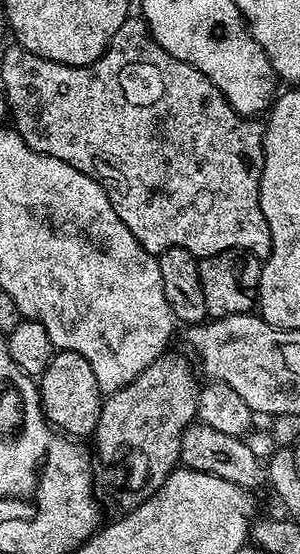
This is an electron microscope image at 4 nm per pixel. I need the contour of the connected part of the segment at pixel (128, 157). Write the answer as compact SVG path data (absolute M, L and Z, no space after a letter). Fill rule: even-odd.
M129 18L122 21L122 29L118 29L118 33L114 33L114 37L110 41L110 45L102 53L102 57L95 59L90 65L80 68L80 75L72 75L72 79L64 79L64 95L68 95L68 99L72 99L72 107L84 107L84 95L88 95L88 99L92 99L92 107L96 107L96 123L72 123L72 127L84 127L84 135L68 135L68 131L60 131L60 127L68 127L68 123L44 123L44 127L48 127L48 139L52 139L52 127L56 127L56 139L52 139L52 143L56 143L56 151L60 151L60 147L64 147L64 151L60 151L58 161L66 161L66 165L70 165L74 169L78 169L82 173L86 173L86 177L96 180L101 189L106 193L106 197L110 201L110 205L114 209L114 213L118 213L120 220L126 225L126 229L130 229L130 233L134 233L134 237L141 243L144 248L152 255L159 257L166 249L171 247L181 247L195 255L200 264L200 276L202 277L202 290L206 297L206 309L212 319L224 319L228 315L243 315L251 312L258 303L258 287L255 282L240 283L240 263L228 251L249 251L252 255L257 255L260 261L267 259L272 242L270 241L270 229L266 225L266 217L262 217L262 205L260 204L260 174L262 173L262 161L264 160L264 129L263 126L255 118L239 115L230 104L226 101L226 97L222 97L222 93L210 81L210 77L206 77L202 73L198 73L198 69L194 69L194 65L186 65L186 61L178 61L178 57L170 57L170 53L166 53L166 49L162 49L162 45L158 45L158 41L154 41L154 37L150 33L148 24L143 18ZM92 79L96 79L96 87L100 87L100 91L92 91Z

